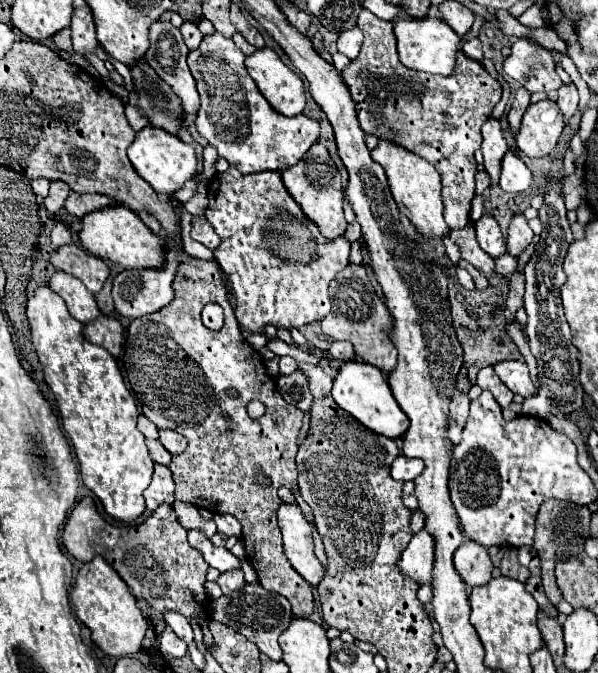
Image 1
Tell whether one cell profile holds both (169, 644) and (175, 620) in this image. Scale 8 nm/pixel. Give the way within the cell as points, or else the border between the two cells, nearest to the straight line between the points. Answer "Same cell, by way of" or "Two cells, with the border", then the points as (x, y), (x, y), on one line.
Two cells, with the border (167, 625), (170, 626), (170, 628), (174, 630), (175, 635), (178, 635), (178, 638), (186, 642), (187, 645)

